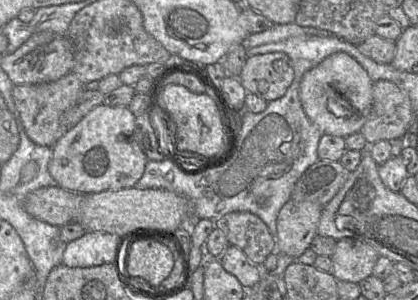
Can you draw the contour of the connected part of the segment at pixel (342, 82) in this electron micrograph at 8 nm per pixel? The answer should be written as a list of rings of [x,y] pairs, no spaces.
[[[335,52],[304,73],[299,97],[308,119],[322,134],[346,138],[359,132],[371,111],[373,81],[366,70],[349,54]]]

